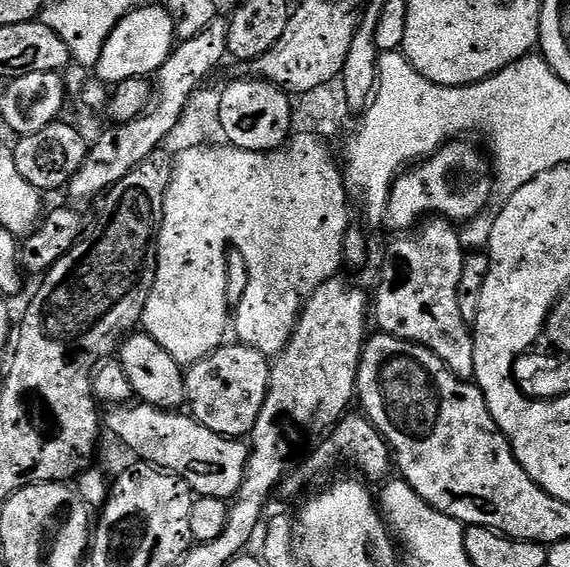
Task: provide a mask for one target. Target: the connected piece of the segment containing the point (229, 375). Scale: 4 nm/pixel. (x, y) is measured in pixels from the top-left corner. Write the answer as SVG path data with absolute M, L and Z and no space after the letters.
M223 344L204 359L185 370L186 399L189 416L221 437L245 438L253 433L260 407L264 407L266 388L270 382L271 362L253 344Z

